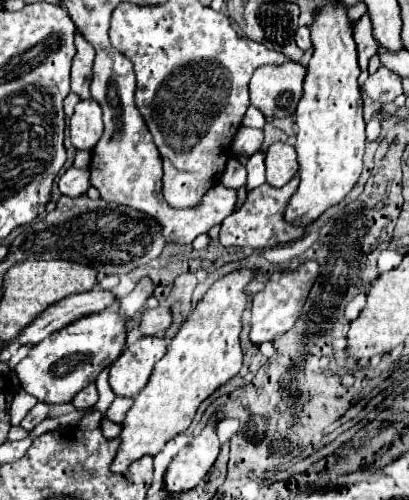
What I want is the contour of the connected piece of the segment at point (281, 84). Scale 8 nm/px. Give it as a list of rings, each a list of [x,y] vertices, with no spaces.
[[[293,60],[281,66],[261,66],[249,82],[251,104],[267,118],[291,116],[303,94],[303,78],[305,66]]]

